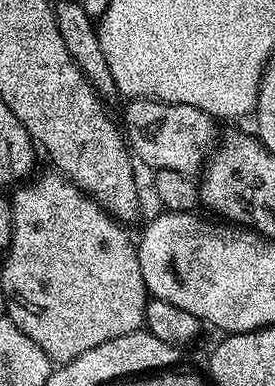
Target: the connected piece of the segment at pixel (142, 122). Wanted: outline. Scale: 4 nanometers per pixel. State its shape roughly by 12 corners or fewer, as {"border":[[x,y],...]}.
{"border":[[135,98],[121,128],[140,165],[202,169],[210,114]]}

